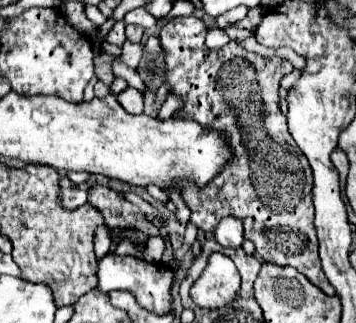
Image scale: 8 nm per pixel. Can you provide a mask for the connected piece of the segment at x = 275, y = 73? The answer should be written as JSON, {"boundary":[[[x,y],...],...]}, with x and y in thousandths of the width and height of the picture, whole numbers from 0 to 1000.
{"boundary":[[[500,50],[483,56],[449,93],[455,155],[466,167],[466,260],[483,266],[483,285],[517,303],[517,334],[489,359],[539,365],[573,390],[596,390],[601,402],[624,402],[652,440],[657,495],[573,582],[528,576],[517,588],[517,619],[539,650],[534,687],[573,712],[601,718],[612,687],[635,669],[674,675],[685,687],[685,737],[719,755],[719,786],[742,811],[770,811],[781,824],[820,824],[854,854],[876,867],[910,910],[938,916],[938,892],[927,885],[921,861],[899,830],[893,799],[893,737],[882,706],[882,638],[876,638],[876,526],[860,483],[843,471],[831,440],[820,433],[803,359],[781,334],[781,272],[787,241],[820,223],[820,198],[792,180],[736,180],[719,167],[691,161],[674,136],[646,130],[624,155],[590,155],[573,136],[579,80],[567,62],[545,50]]]}

